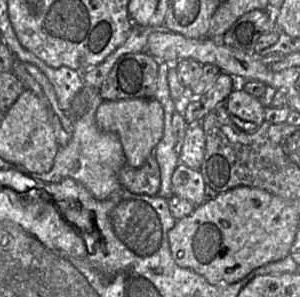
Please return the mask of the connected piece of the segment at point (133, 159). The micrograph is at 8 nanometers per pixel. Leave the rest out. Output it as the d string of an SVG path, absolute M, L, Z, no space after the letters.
M155 98L103 100L96 109L95 119L101 131L118 136L126 163L134 168L141 167L151 155L154 155L154 149L164 133L164 109Z

